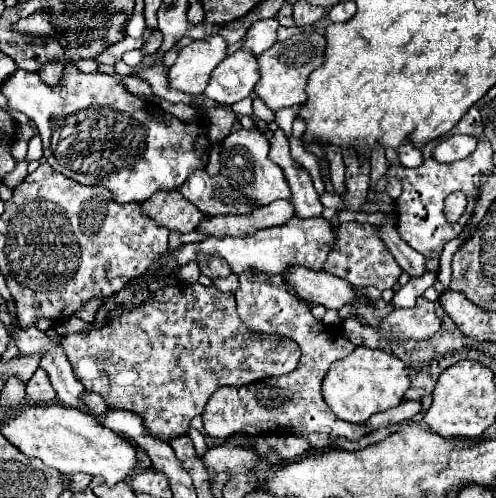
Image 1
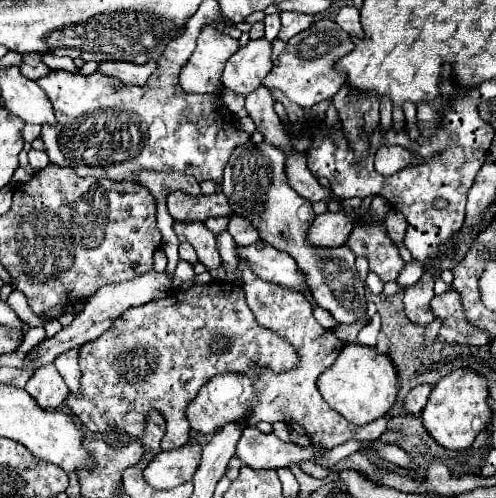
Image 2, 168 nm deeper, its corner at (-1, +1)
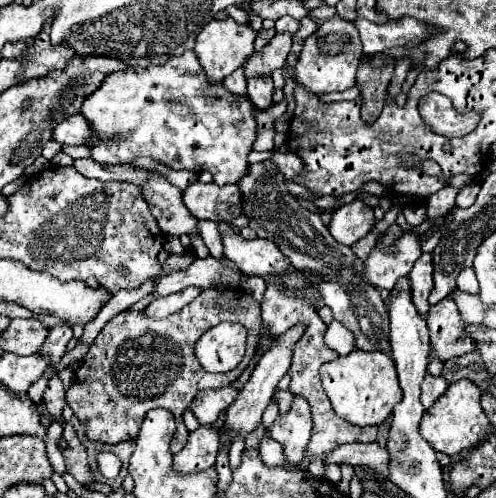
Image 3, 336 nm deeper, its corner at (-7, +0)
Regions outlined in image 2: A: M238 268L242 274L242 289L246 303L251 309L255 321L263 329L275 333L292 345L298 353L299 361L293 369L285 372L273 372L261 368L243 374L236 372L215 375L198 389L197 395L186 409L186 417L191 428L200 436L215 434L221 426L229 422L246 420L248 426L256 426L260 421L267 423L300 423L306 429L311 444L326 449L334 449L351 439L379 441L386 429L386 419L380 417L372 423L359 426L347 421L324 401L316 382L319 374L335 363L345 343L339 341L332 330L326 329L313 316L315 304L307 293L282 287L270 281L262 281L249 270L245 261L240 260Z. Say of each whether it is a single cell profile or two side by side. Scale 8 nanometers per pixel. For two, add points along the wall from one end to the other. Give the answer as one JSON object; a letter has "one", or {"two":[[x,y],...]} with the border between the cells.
{"A":"one"}

